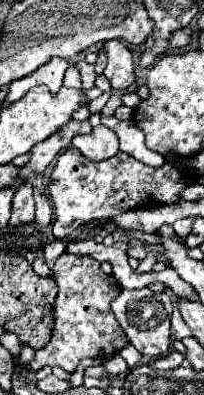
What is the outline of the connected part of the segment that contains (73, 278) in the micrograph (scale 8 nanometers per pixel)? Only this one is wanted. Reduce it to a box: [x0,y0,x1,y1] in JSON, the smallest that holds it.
[30,253,130,373]

